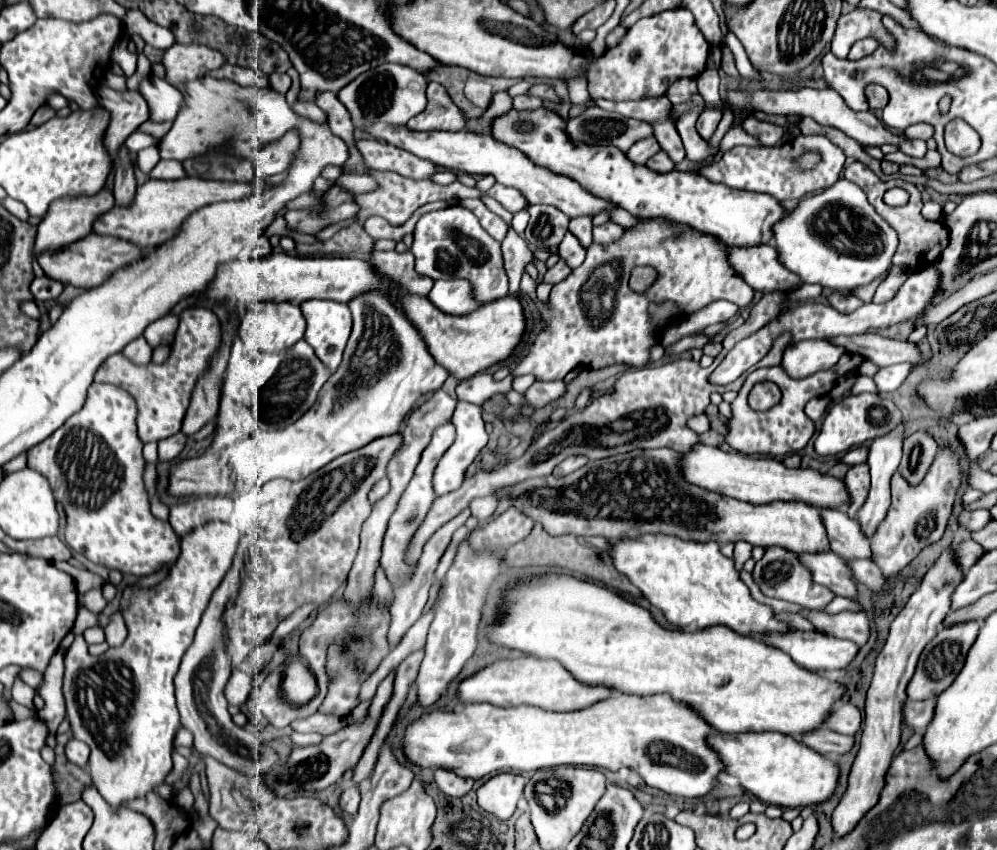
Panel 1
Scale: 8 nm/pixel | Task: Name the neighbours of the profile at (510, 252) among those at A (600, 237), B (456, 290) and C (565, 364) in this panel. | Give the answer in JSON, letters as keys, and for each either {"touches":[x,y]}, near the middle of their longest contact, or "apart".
{"A":"apart","B":"apart","C":{"touches":[520,281]}}

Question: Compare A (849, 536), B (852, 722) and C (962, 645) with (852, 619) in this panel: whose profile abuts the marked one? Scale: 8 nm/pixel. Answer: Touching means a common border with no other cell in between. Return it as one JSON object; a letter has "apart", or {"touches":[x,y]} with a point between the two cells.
{"A":"apart","B":"apart","C":"apart"}

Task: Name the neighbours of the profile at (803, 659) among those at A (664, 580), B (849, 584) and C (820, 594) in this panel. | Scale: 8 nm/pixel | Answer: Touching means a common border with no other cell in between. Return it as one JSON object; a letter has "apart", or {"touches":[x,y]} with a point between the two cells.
{"A":{"touches":[778,633]},"B":"apart","C":"apart"}

